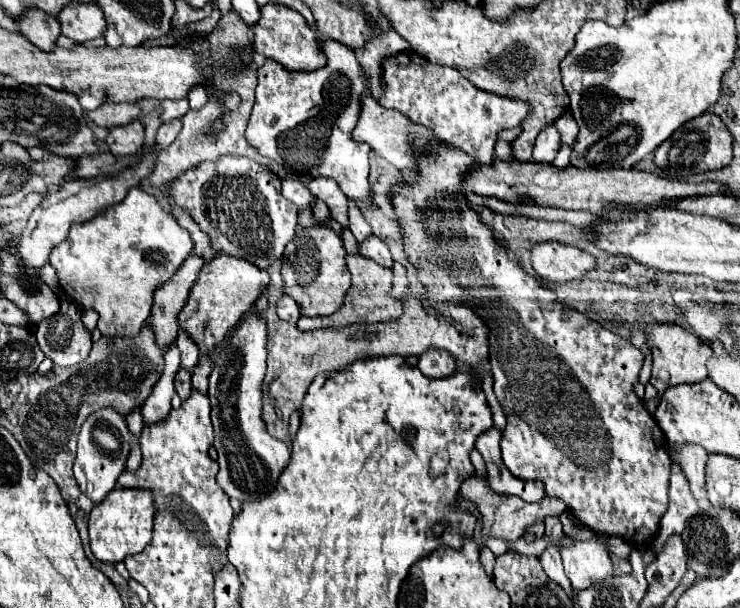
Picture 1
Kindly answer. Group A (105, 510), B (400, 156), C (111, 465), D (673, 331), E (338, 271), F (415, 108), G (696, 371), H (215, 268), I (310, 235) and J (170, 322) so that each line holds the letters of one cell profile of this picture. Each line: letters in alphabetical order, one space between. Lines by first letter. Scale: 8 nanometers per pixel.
A
B
C
D G
E I
F
H
J

